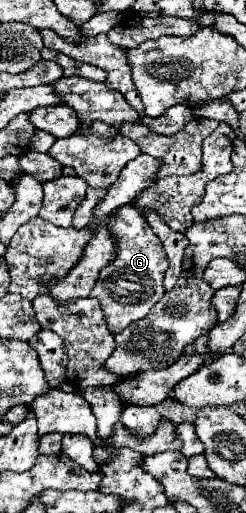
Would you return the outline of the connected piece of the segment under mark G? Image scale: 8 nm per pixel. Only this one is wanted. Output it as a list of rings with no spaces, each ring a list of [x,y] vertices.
[[[133,205],[119,207],[109,221],[109,233],[115,241],[117,255],[115,259],[99,273],[99,279],[89,297],[97,297],[101,309],[105,313],[105,321],[111,333],[123,331],[129,323],[143,319],[149,309],[163,297],[163,277],[167,271],[167,257],[159,237],[147,225],[141,211],[133,209]]]

